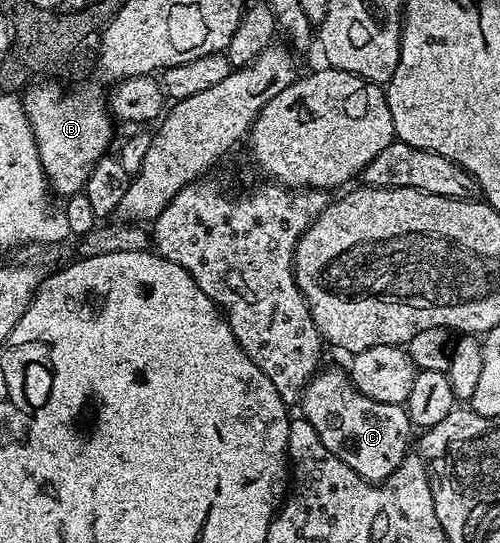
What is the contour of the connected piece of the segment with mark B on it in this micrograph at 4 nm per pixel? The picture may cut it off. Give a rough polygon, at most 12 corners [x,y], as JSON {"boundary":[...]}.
{"boundary":[[42,88],[21,98],[49,188],[83,192],[107,156],[100,100]]}

